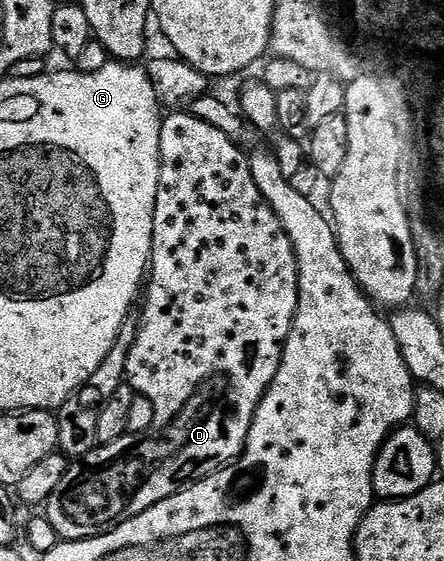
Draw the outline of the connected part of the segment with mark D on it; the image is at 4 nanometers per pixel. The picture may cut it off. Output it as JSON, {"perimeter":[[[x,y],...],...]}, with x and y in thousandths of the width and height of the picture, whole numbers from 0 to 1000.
{"perimeter":[[[390,198],[390,201],[369,210],[363,217],[363,317],[358,319],[358,340],[349,355],[349,390],[345,392],[345,456],[336,460],[336,478],[331,481],[331,506],[322,515],[322,542],[315,545],[313,556],[318,561],[318,581],[309,592],[304,604],[304,619],[295,619],[295,626],[286,633],[286,668],[282,677],[311,704],[340,711],[340,725],[349,725],[349,754],[340,754],[340,761],[329,772],[302,772],[259,783],[259,790],[241,790],[209,802],[191,815],[180,816],[171,825],[158,827],[151,847],[142,847],[142,856],[133,861],[133,868],[124,868],[124,875],[115,875],[108,893],[97,902],[97,920],[110,927],[115,939],[131,954],[131,959],[149,964],[185,964],[198,957],[221,957],[234,950],[245,950],[259,939],[268,939],[277,932],[286,932],[286,925],[295,925],[304,918],[313,918],[322,911],[331,911],[331,904],[349,904],[349,897],[358,897],[367,889],[376,889],[385,882],[394,882],[405,872],[417,872],[432,865],[437,857],[453,857],[459,850],[473,850],[484,840],[493,840],[505,829],[514,829],[541,815],[543,806],[552,802],[556,790],[556,775],[565,768],[565,754],[574,747],[574,733],[583,725],[583,718],[592,711],[592,704],[601,697],[601,690],[619,676],[619,668],[633,652],[633,635],[642,624],[642,606],[651,602],[651,592],[660,581],[664,569],[664,554],[669,553],[669,463],[660,453],[655,440],[655,426],[646,426],[646,412],[637,412],[637,398],[628,398],[628,390],[619,383],[619,376],[610,376],[610,369],[601,362],[601,355],[592,355],[592,348],[583,348],[583,333],[574,333],[574,319],[565,319],[565,298],[561,296],[561,282],[554,267],[536,253],[511,248],[511,241],[502,241],[502,234],[493,234],[484,226],[475,226],[475,219],[457,219],[457,212],[435,207],[432,200],[399,201],[408,198]]]}

